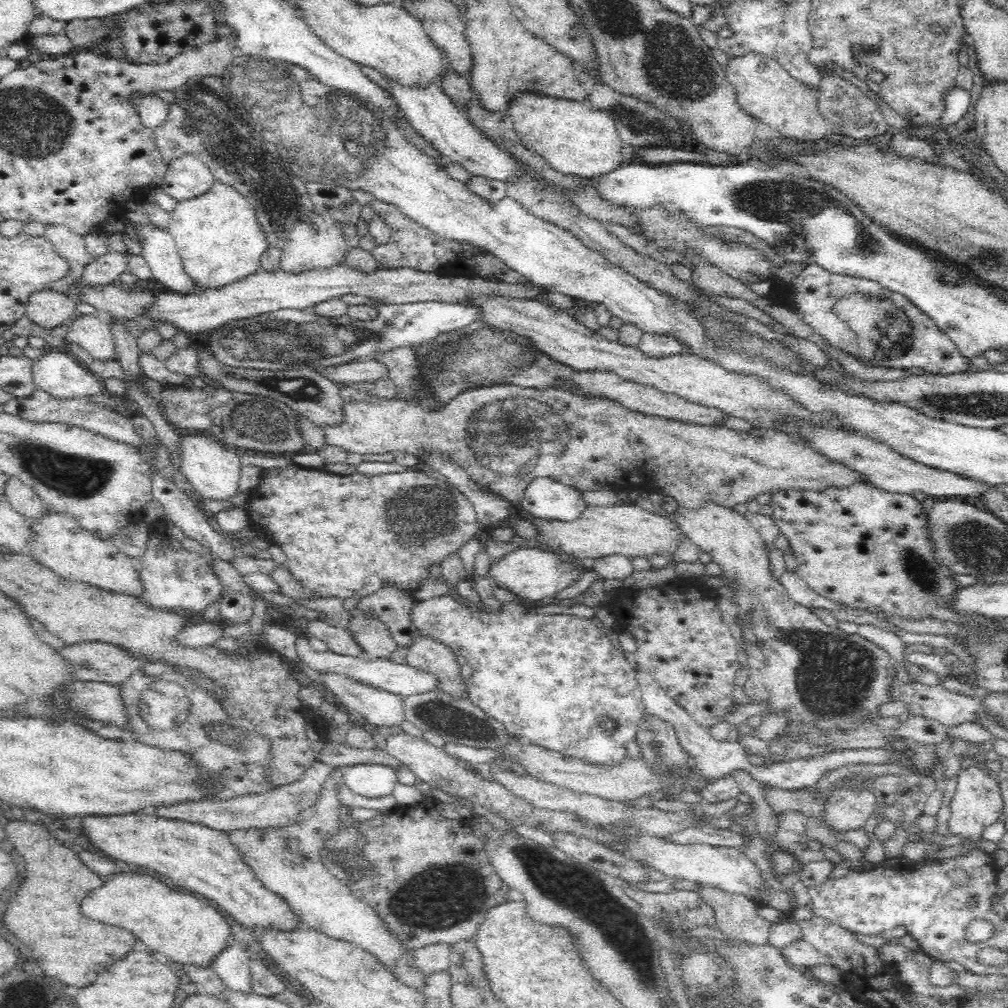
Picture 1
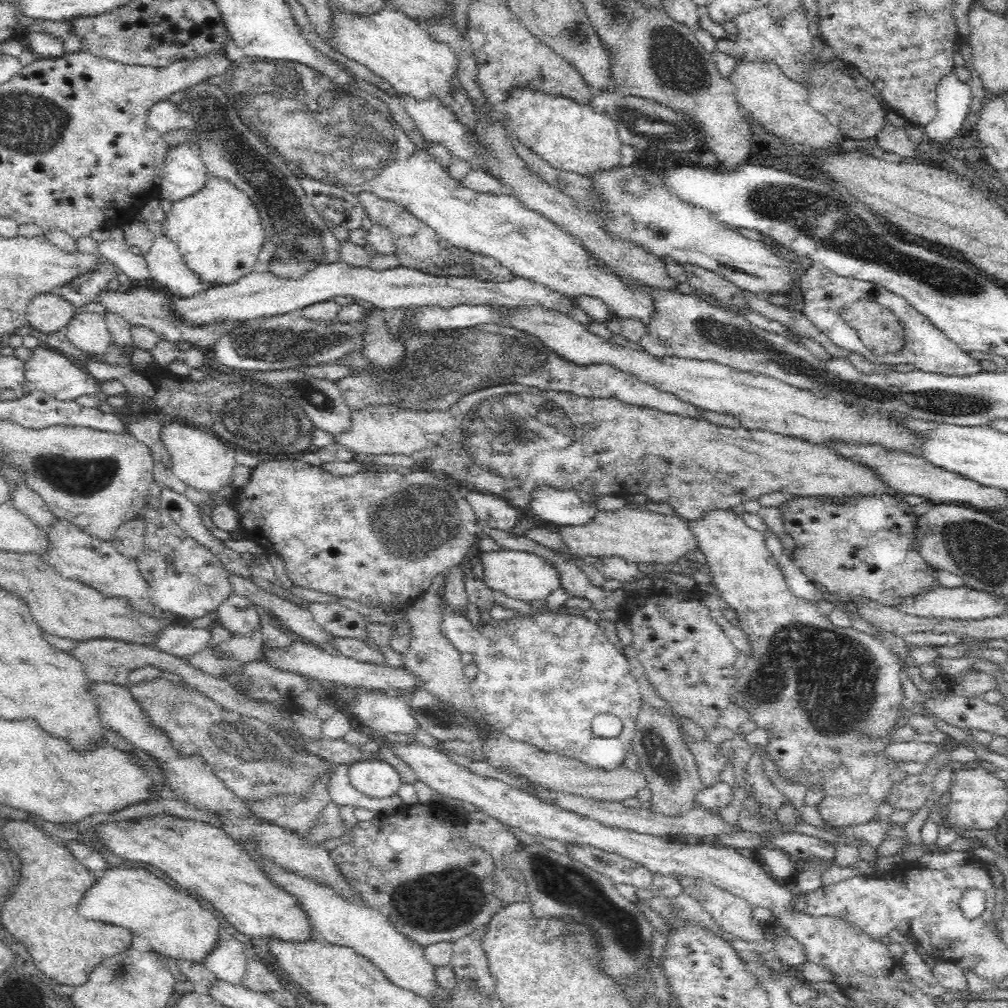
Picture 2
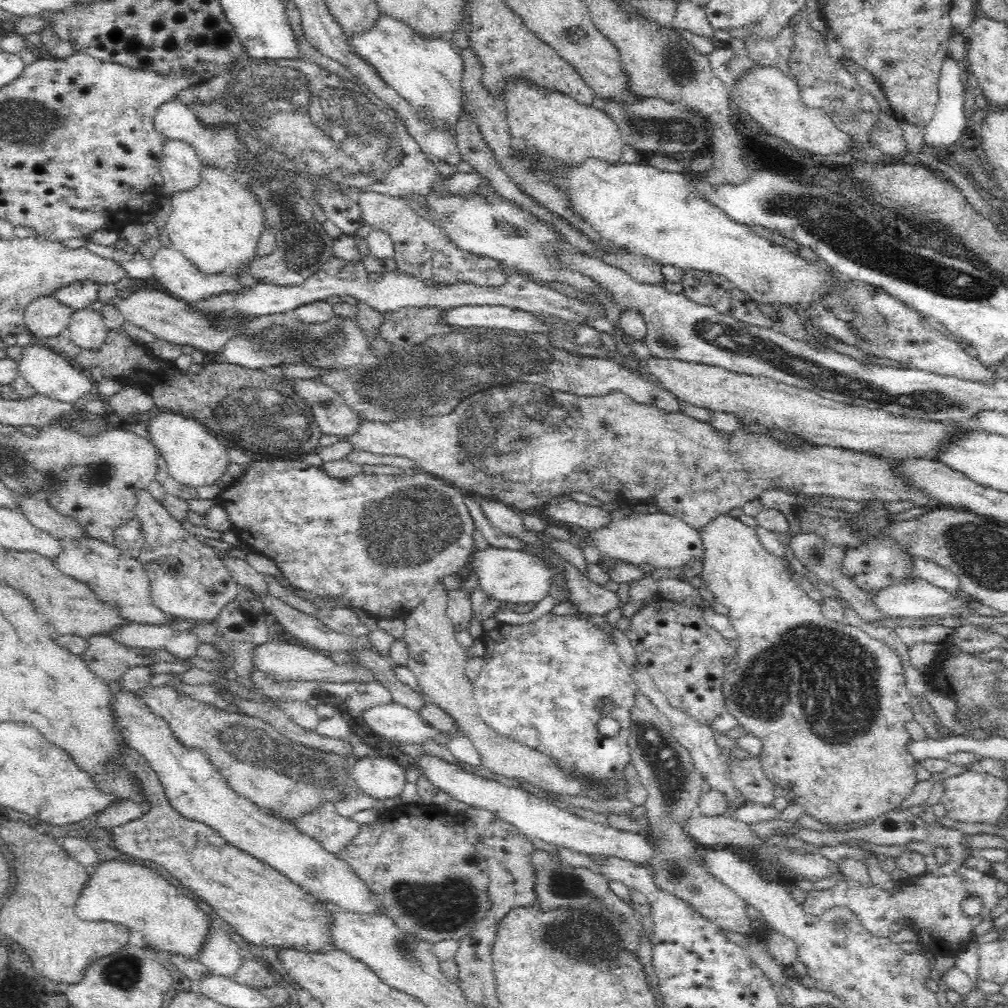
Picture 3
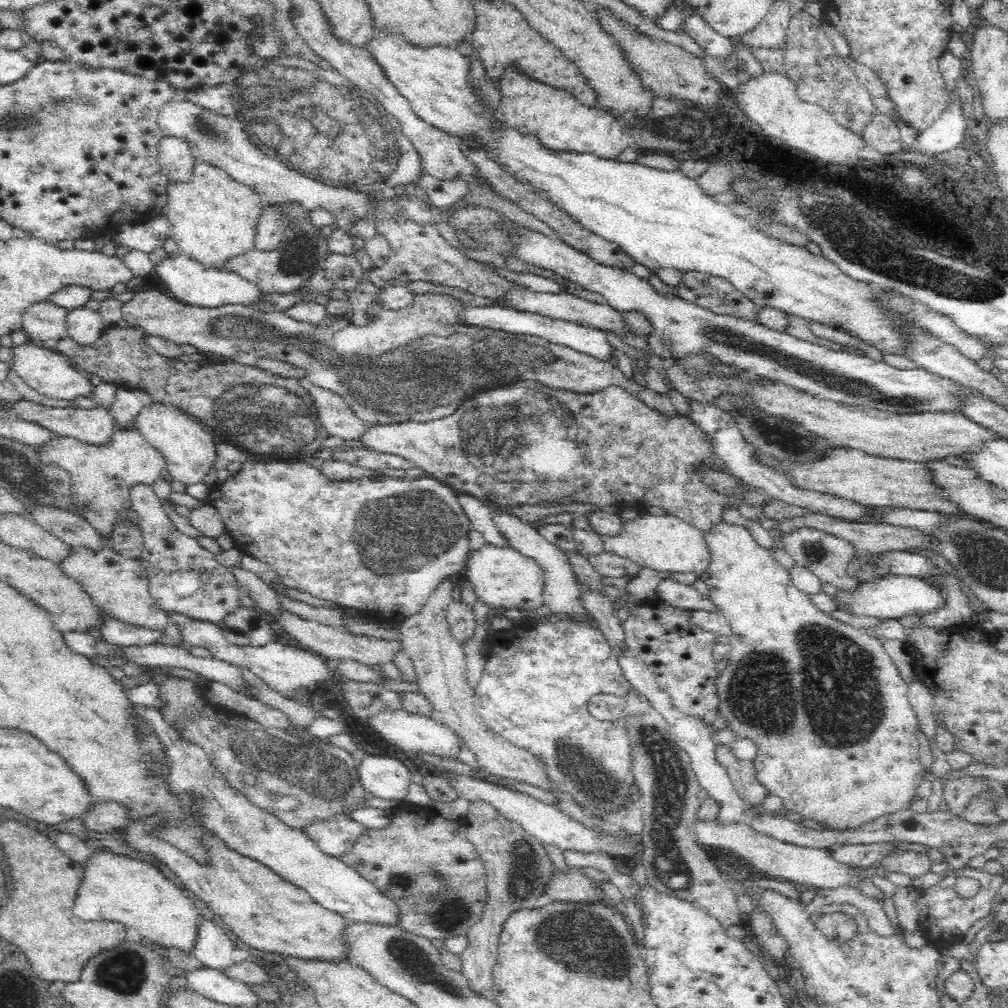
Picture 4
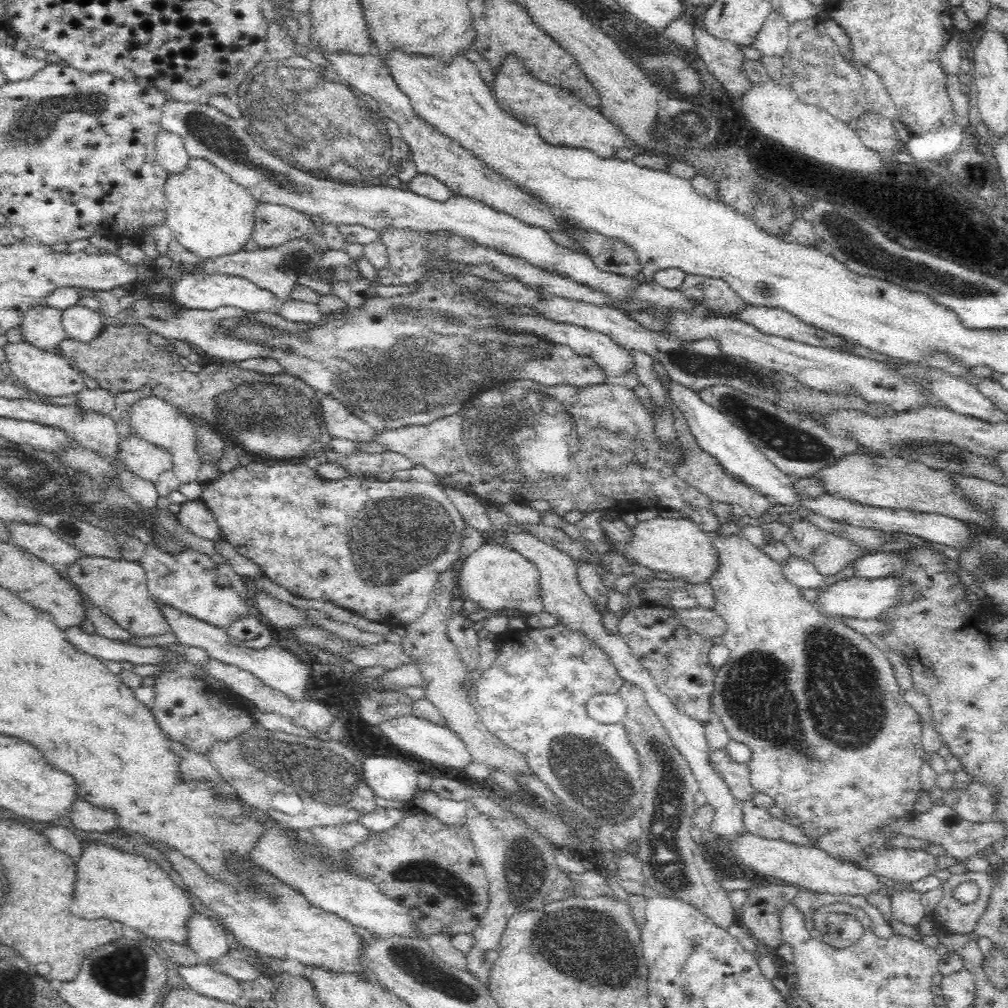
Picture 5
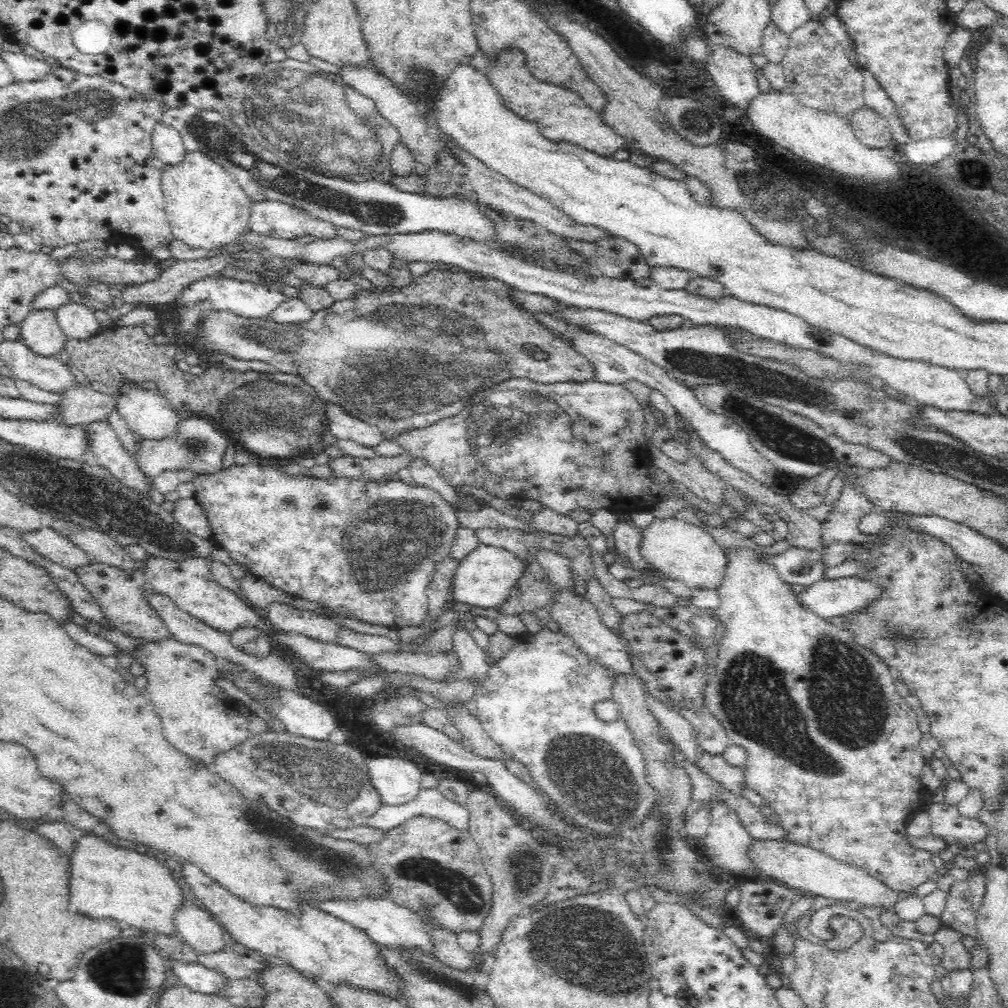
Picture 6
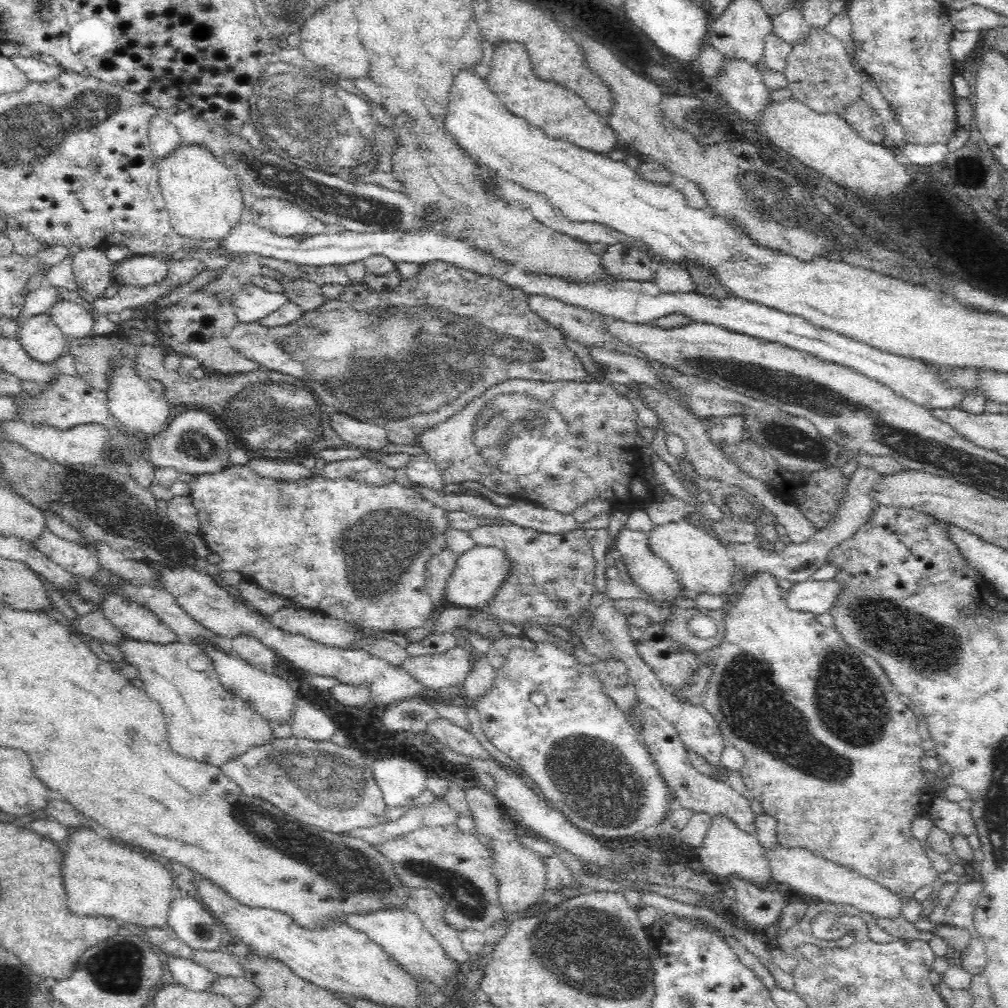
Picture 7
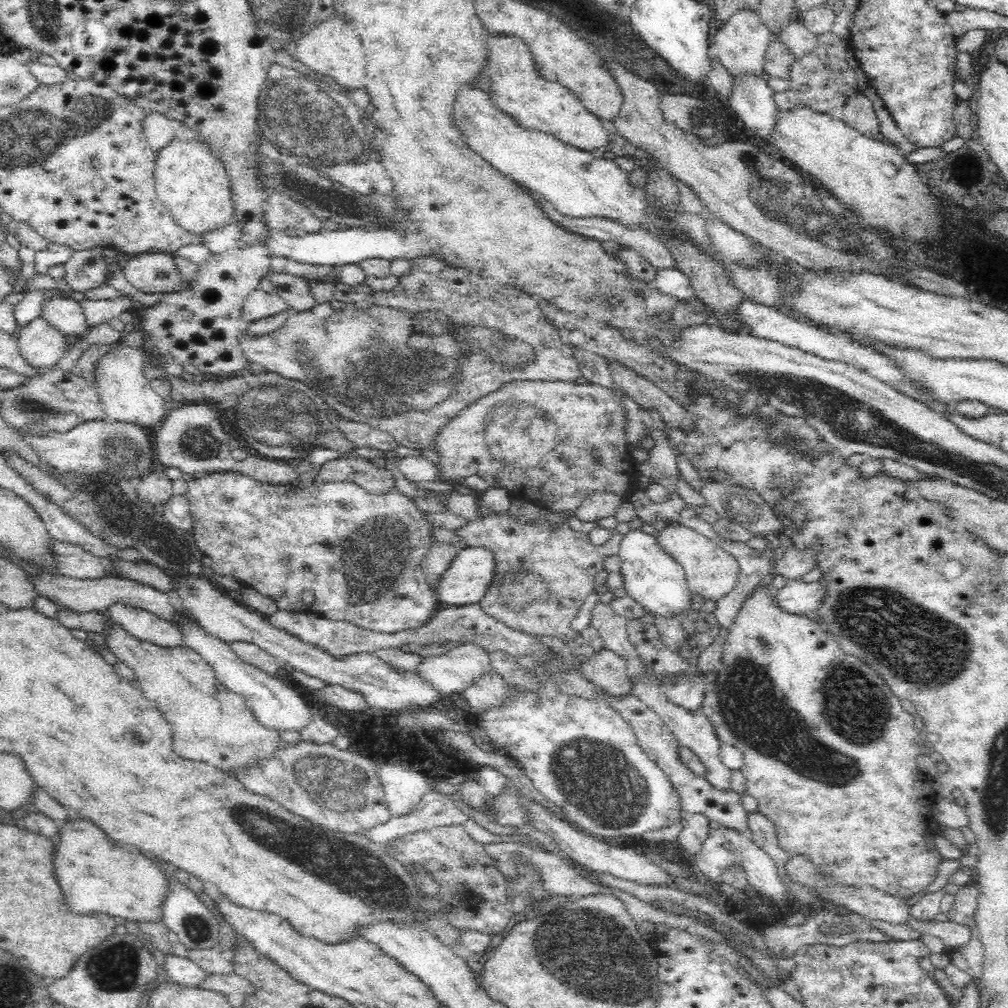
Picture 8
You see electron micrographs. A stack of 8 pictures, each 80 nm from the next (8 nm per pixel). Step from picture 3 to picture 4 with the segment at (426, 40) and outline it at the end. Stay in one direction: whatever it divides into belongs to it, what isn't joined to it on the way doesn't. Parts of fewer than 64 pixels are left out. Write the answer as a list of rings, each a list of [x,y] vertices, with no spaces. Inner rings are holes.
[[[384,27],[383,29],[376,29],[374,34],[371,35],[369,39],[366,39],[361,46],[363,49],[378,63],[378,66],[382,69],[384,76],[388,82],[391,82],[396,88],[397,91],[410,103],[411,109],[420,117],[422,120],[426,121],[428,124],[456,137],[476,137],[478,141],[482,141],[482,145],[490,151],[493,158],[497,160],[500,164],[504,166],[504,169],[507,169],[516,179],[520,181],[526,182],[529,186],[532,187],[532,190],[536,190],[539,192],[546,193],[546,196],[551,199],[552,203],[556,205],[556,207],[561,208],[566,211],[576,222],[580,223],[581,227],[587,229],[591,233],[595,233],[598,237],[606,240],[607,242],[613,243],[614,245],[618,245],[624,254],[634,261],[638,263],[642,263],[642,265],[656,270],[657,268],[677,268],[681,270],[683,273],[687,273],[690,271],[696,271],[701,273],[706,273],[709,275],[719,276],[728,280],[728,282],[734,285],[736,290],[740,291],[742,295],[746,296],[749,300],[752,300],[758,308],[774,308],[778,309],[781,312],[786,313],[787,315],[797,316],[800,318],[804,318],[808,322],[819,322],[822,324],[826,324],[828,326],[833,326],[834,328],[840,327],[840,329],[844,329],[845,332],[848,332],[852,336],[856,336],[860,338],[860,340],[866,342],[866,344],[870,344],[874,346],[878,350],[885,350],[886,352],[892,352],[892,354],[900,354],[900,347],[903,347],[902,340],[899,338],[899,334],[897,332],[893,332],[891,327],[889,326],[890,322],[885,322],[883,320],[882,312],[884,312],[884,308],[889,306],[889,308],[893,308],[894,312],[897,314],[904,315],[906,321],[910,322],[910,325],[918,325],[924,327],[930,331],[930,333],[940,337],[942,341],[949,342],[954,345],[960,353],[964,354],[964,356],[977,361],[983,355],[983,348],[981,342],[977,340],[977,338],[972,338],[962,331],[958,331],[954,327],[954,324],[948,319],[939,314],[934,314],[926,309],[923,305],[918,305],[912,303],[908,299],[904,299],[903,297],[899,297],[894,292],[887,292],[884,290],[879,290],[877,287],[874,287],[870,283],[862,283],[857,282],[853,278],[846,276],[840,272],[840,269],[832,264],[827,258],[822,257],[821,255],[815,255],[810,253],[804,247],[800,247],[798,245],[786,244],[781,242],[780,240],[765,234],[764,232],[755,228],[755,224],[753,223],[753,219],[749,216],[736,215],[731,210],[730,206],[728,206],[724,199],[715,199],[712,197],[708,197],[703,189],[695,182],[692,178],[687,178],[684,174],[678,171],[664,171],[657,170],[656,168],[649,168],[648,166],[643,166],[642,164],[638,164],[636,161],[633,162],[618,162],[612,161],[609,159],[600,159],[593,154],[568,154],[568,153],[558,153],[558,152],[550,152],[546,150],[538,141],[537,138],[533,134],[524,135],[518,134],[515,130],[510,129],[509,127],[499,126],[499,124],[495,124],[493,122],[493,118],[491,118],[491,114],[489,112],[485,112],[483,108],[479,105],[479,100],[475,98],[473,92],[470,90],[468,86],[466,77],[469,69],[467,59],[456,49],[455,46],[450,44],[446,44],[444,42],[434,43],[432,46],[425,47],[424,45],[416,45],[414,42],[408,41],[404,34],[398,33],[396,30],[392,30],[392,27]]]

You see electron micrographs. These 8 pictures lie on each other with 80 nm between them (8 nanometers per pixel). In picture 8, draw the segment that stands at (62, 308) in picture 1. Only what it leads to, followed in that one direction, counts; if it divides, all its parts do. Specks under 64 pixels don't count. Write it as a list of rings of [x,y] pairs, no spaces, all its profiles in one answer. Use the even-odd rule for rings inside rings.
[[[42,316],[18,327],[16,337],[18,348],[26,361],[46,371],[56,367],[69,346],[62,332]]]

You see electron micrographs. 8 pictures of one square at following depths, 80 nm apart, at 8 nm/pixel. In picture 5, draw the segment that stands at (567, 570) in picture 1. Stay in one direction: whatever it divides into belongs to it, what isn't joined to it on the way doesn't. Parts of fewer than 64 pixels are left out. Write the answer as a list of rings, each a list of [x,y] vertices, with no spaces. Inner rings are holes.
[[[485,542],[484,546],[462,560],[456,573],[457,586],[462,590],[462,598],[477,602],[480,608],[514,608],[530,615],[543,612],[540,571],[532,561],[514,549],[494,542]]]

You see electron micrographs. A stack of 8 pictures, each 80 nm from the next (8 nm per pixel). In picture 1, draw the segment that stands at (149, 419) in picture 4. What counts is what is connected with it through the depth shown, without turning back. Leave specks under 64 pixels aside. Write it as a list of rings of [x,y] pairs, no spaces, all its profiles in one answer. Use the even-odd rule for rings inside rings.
[[[199,434],[182,436],[182,446],[184,448],[182,473],[190,479],[190,483],[200,492],[200,495],[218,502],[218,500],[230,500],[236,494],[240,494],[238,482],[240,482],[242,465],[240,465],[239,456],[231,449],[226,448],[213,437]]]

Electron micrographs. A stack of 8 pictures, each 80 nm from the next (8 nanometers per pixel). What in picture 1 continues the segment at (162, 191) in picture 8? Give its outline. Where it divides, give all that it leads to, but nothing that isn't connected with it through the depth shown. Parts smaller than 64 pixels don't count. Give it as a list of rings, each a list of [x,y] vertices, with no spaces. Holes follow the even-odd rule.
[[[218,180],[206,194],[178,202],[176,209],[171,213],[169,226],[165,230],[171,233],[184,270],[196,289],[217,289],[259,272],[261,257],[270,248],[249,201],[235,189],[230,189]]]

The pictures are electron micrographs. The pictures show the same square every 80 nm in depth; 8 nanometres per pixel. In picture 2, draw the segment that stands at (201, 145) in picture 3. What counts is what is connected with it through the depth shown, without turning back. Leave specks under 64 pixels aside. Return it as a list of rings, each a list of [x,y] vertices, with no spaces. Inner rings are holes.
[[[166,99],[156,101],[145,112],[145,119],[146,124],[159,133],[166,132],[171,128],[193,128],[192,117],[186,116],[183,112],[179,114],[179,112],[177,112],[177,105],[172,104]]]

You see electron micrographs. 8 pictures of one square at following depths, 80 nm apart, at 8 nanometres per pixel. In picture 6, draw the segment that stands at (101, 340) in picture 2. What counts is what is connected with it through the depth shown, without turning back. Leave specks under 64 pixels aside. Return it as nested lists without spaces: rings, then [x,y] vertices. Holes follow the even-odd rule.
[[[72,302],[56,312],[58,324],[70,339],[84,341],[102,331],[100,321],[87,306]]]

